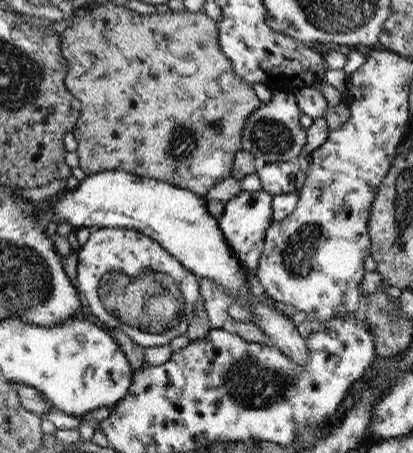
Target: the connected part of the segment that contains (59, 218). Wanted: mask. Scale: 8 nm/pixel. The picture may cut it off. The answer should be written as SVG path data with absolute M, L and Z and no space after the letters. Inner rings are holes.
M105 170L87 176L74 190L65 190L57 196L54 201L49 198L46 206L45 203L42 207L37 206L35 218L41 218L43 226L57 221L58 225L66 223L77 228L129 228L151 236L199 278L205 277L221 285L227 295L253 315L252 322L263 329L269 343L283 350L288 359L298 365L308 363L305 338L293 326L290 315L277 311L275 299L267 292L261 295L253 293L245 268L231 250L227 237L223 236L219 222L207 210L206 198L186 187L119 170Z

